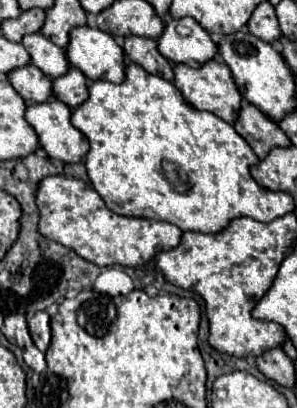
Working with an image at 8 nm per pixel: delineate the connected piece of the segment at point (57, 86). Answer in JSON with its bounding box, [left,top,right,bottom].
[53,66,89,108]

